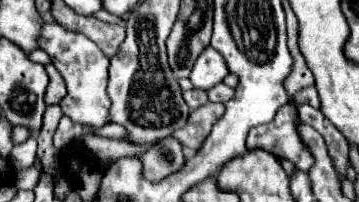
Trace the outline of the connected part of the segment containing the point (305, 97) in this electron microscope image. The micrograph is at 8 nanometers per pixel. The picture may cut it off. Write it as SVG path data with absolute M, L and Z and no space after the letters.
M308 86L308 88L304 88L302 92L298 92L296 102L298 102L298 104L310 104L312 108L320 108L318 92L316 92L316 88L314 88L314 86Z

